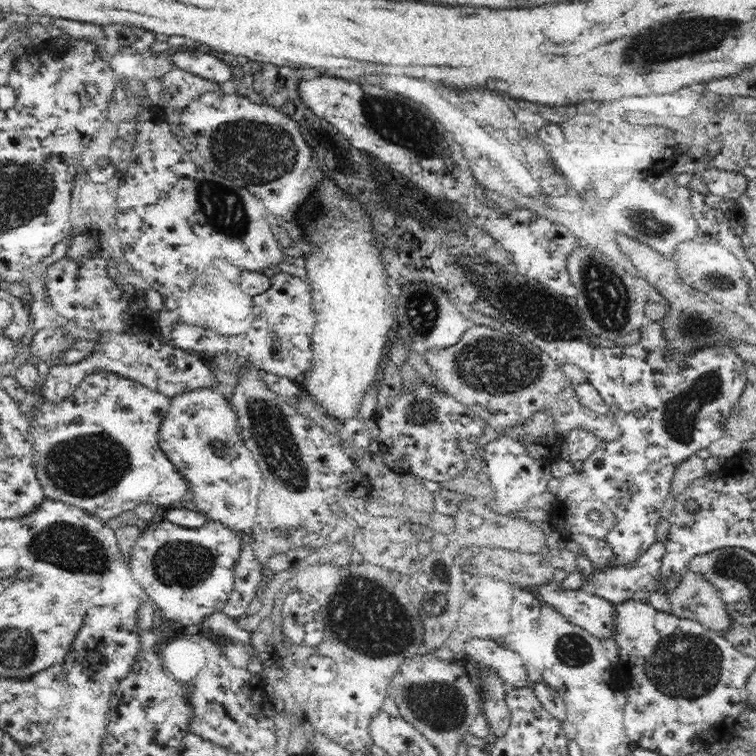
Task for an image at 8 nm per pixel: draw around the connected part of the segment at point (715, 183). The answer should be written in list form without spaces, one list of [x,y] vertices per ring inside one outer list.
[[[713,165],[704,172],[702,180],[713,195],[736,202],[740,194],[746,190],[746,176],[747,171],[744,175],[736,174],[736,170],[732,171],[731,168]]]

